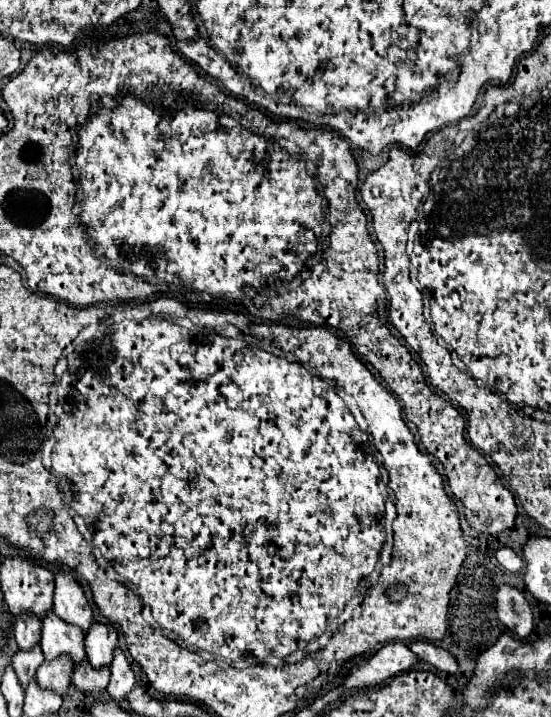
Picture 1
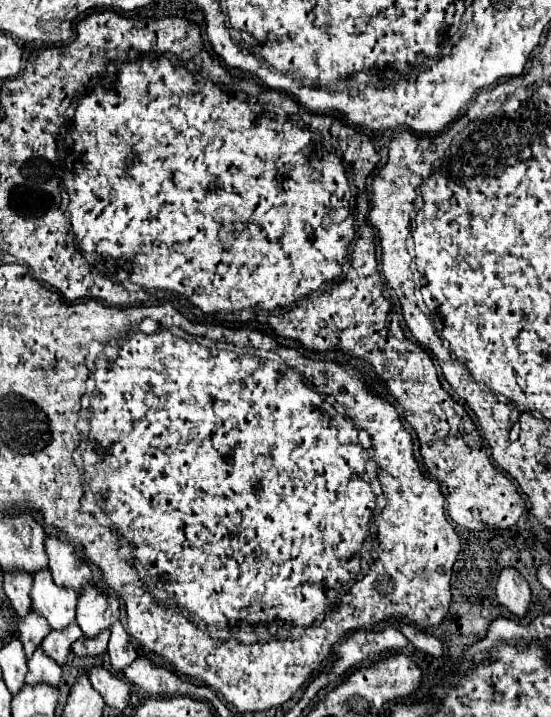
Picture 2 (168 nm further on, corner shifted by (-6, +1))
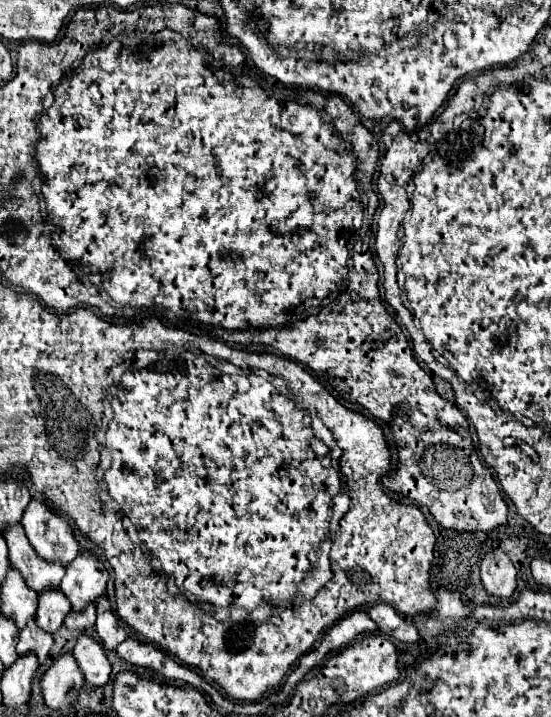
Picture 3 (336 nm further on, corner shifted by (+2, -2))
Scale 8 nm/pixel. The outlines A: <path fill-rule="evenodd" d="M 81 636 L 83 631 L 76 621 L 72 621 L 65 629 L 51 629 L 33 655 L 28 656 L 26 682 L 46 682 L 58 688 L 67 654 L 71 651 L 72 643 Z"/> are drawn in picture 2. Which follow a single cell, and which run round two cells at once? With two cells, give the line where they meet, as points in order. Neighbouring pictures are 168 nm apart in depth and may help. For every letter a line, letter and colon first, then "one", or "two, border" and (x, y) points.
A: two, border (39, 646), (50, 656), (61, 666)

